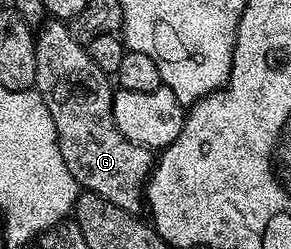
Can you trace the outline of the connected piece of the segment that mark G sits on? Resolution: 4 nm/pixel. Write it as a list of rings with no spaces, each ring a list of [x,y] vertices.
[[[45,20],[39,26],[35,38],[38,59],[35,90],[42,95],[50,111],[50,119],[54,119],[54,127],[58,131],[58,147],[62,151],[62,159],[66,159],[66,171],[74,175],[81,190],[102,195],[102,199],[114,203],[114,207],[122,207],[128,213],[139,214],[146,205],[146,186],[152,173],[154,153],[138,143],[130,143],[130,139],[126,139],[122,131],[118,131],[112,118],[114,85],[109,74],[103,73],[98,63],[90,59],[87,48],[74,39],[71,28],[63,20]]]

